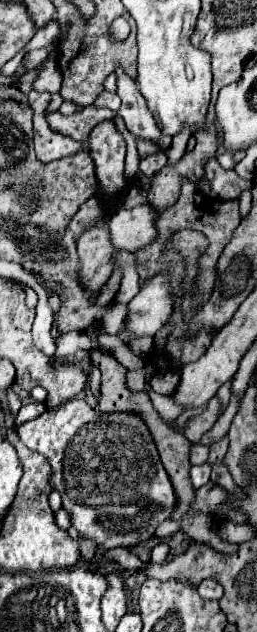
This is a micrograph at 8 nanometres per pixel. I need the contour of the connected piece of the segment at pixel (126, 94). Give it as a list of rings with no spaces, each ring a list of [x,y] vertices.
[[[114,70],[114,74],[118,76],[116,94],[122,100],[118,114],[124,118],[126,128],[132,134],[136,134],[138,138],[148,138],[148,140],[154,140],[156,144],[160,144],[160,148],[168,148],[172,142],[172,136],[164,136],[156,128],[154,116],[148,110],[148,104],[144,102],[144,96],[138,90],[138,82],[134,78],[128,78],[122,70]]]

